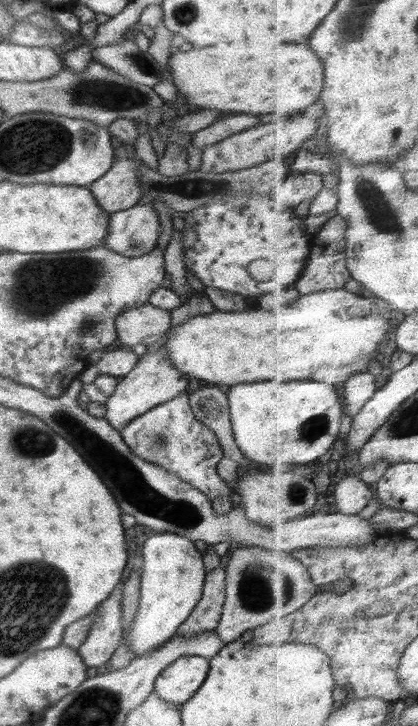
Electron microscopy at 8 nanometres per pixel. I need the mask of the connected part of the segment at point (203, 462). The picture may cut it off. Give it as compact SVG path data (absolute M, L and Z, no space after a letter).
M182 392L178 397L134 418L122 428L120 434L124 444L137 458L162 466L165 471L168 470L182 482L208 496L208 500L228 496L232 502L236 502L234 487L224 482L217 473L218 462L223 458L217 436L194 417L189 404L189 392Z

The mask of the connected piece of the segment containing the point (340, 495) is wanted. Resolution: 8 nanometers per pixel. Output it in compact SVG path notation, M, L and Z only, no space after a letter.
M352 474L339 482L335 496L340 513L358 515L374 500L374 491L360 475Z

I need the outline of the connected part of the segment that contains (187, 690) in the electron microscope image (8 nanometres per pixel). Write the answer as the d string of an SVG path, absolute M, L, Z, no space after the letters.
M184 655L162 670L154 692L162 700L183 705L202 686L208 671L208 659Z

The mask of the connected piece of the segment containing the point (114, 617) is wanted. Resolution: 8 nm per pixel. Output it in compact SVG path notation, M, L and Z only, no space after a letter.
M124 582L118 583L110 596L100 603L87 638L77 648L79 658L88 668L108 665L116 648L123 643L124 628L121 624L122 608L120 608L122 591Z

